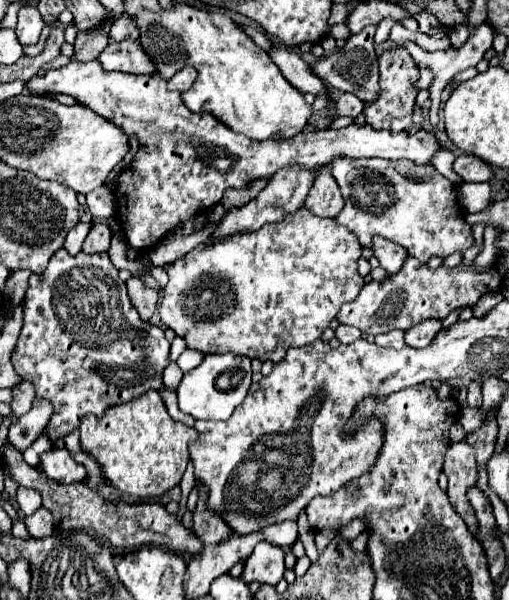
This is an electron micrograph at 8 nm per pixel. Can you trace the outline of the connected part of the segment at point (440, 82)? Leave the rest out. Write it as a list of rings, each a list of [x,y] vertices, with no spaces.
[[[479,23],[479,25],[475,27],[475,31],[471,33],[471,37],[467,39],[467,43],[465,43],[461,49],[453,49],[453,47],[449,47],[447,51],[427,53],[427,51],[423,51],[419,45],[415,45],[413,41],[399,41],[399,43],[397,43],[399,47],[405,47],[405,49],[411,53],[411,57],[415,59],[415,63],[417,63],[419,67],[427,65],[427,67],[433,71],[433,83],[431,83],[431,108],[429,112],[430,122],[433,126],[439,121],[438,113],[439,105],[441,105],[439,95],[441,95],[443,87],[445,87],[445,85],[451,81],[451,77],[453,77],[453,75],[457,75],[459,71],[469,69],[469,67],[475,67],[475,65],[483,59],[485,51],[491,47],[491,43],[493,43],[493,29],[491,29],[487,23]]]

